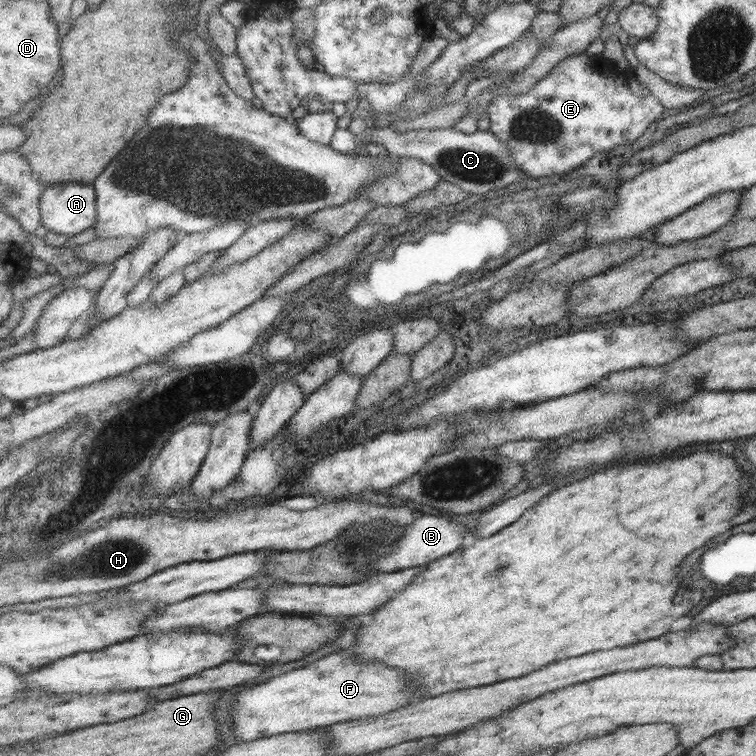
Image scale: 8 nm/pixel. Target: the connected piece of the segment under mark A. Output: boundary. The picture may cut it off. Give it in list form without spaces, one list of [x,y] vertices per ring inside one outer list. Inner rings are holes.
[[[66,182],[66,184],[54,184],[47,187],[46,193],[42,196],[42,223],[46,230],[64,234],[72,237],[73,235],[86,232],[89,228],[94,228],[98,224],[98,190],[90,183]]]

